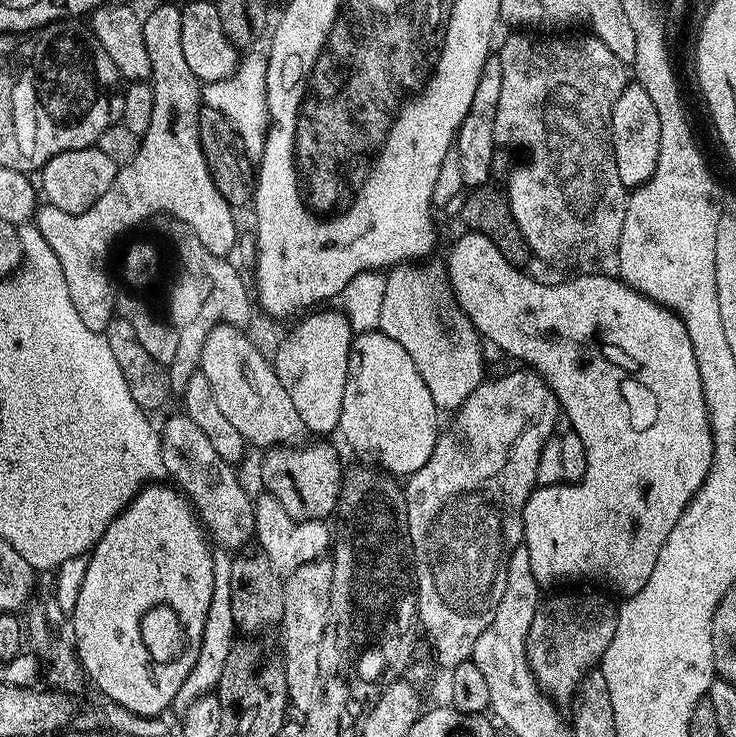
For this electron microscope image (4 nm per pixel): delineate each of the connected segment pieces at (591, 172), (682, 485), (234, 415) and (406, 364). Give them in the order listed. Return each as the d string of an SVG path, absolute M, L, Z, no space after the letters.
M508 34L504 45L498 48L502 66L502 94L498 94L498 114L494 114L494 142L501 148L521 148L528 157L508 176L508 208L510 219L518 222L522 238L526 238L529 253L540 260L569 260L572 264L584 264L595 256L604 256L607 252L615 253L622 234L623 216L626 214L630 195L622 178L618 178L618 166L612 149L612 107L630 83L630 68L618 58L614 58L607 46L598 37L591 34Z
M461 231L461 236L452 244L448 252L448 284L452 287L452 296L456 299L459 311L480 333L485 341L488 340L496 348L501 348L508 356L521 360L521 365L536 372L548 383L550 390L560 403L563 419L568 419L567 427L582 438L582 446L586 446L586 474L575 482L545 484L532 489L530 498L524 507L524 539L523 551L528 551L526 568L530 571L531 579L541 586L552 584L555 580L589 580L592 584L601 584L612 592L617 592L620 598L638 594L646 582L650 582L650 573L654 571L654 562L658 562L658 554L670 538L670 530L678 524L678 518L686 510L686 506L694 498L694 494L702 486L706 474L712 465L714 454L714 438L708 417L708 407L704 397L702 378L698 374L698 362L694 358L694 348L686 326L671 308L655 304L649 296L633 289L615 275L612 276L576 276L573 280L564 280L561 284L543 284L532 276L527 276L517 265L506 262L498 246L477 232Z
M220 324L206 338L200 355L199 372L206 374L210 387L214 390L214 399L218 401L218 410L242 434L242 438L252 447L259 450L271 450L281 446L295 446L305 439L306 429L302 422L302 414L294 407L294 401L282 386L273 361L268 360L256 349L254 341L248 337L247 331L234 327L233 324Z
M357 332L353 335L346 374L346 394L342 394L342 414L340 415L339 435L348 436L349 444L366 460L397 478L412 476L434 454L436 449L436 416L438 410L434 406L434 398L430 398L430 390L426 390L426 382L422 382L422 374L418 374L418 366L414 366L414 358L394 342L385 332Z

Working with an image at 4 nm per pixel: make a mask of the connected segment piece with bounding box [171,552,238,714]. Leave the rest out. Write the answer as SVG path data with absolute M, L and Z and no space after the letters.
M224 552L213 555L214 562L214 594L211 595L211 608L207 612L206 626L202 630L202 646L198 650L198 662L194 662L194 670L182 682L178 694L174 694L171 711L182 714L194 706L202 697L209 695L219 684L222 670L226 670L226 657L230 654L230 646L237 639L238 632L233 622L233 607L230 606L231 569L233 559Z

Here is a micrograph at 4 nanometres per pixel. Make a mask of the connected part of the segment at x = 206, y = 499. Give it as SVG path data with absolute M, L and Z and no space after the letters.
M186 415L170 417L164 428L162 424L159 433L164 471L176 479L175 487L188 497L211 539L215 543L217 540L224 550L240 548L247 540L251 541L256 535L256 506L253 497L248 497L247 490L240 485L237 469L218 455L218 450L214 450L214 445L206 439L206 433Z

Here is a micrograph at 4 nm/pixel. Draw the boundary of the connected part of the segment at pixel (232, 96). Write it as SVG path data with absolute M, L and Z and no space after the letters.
M252 50L241 55L236 70L231 76L213 84L204 84L202 100L207 107L222 110L222 114L226 114L226 118L230 118L234 130L238 130L238 138L242 138L242 146L246 146L246 154L254 162L259 162L270 125L268 122L268 99L266 98L268 58L263 51L256 51Z

